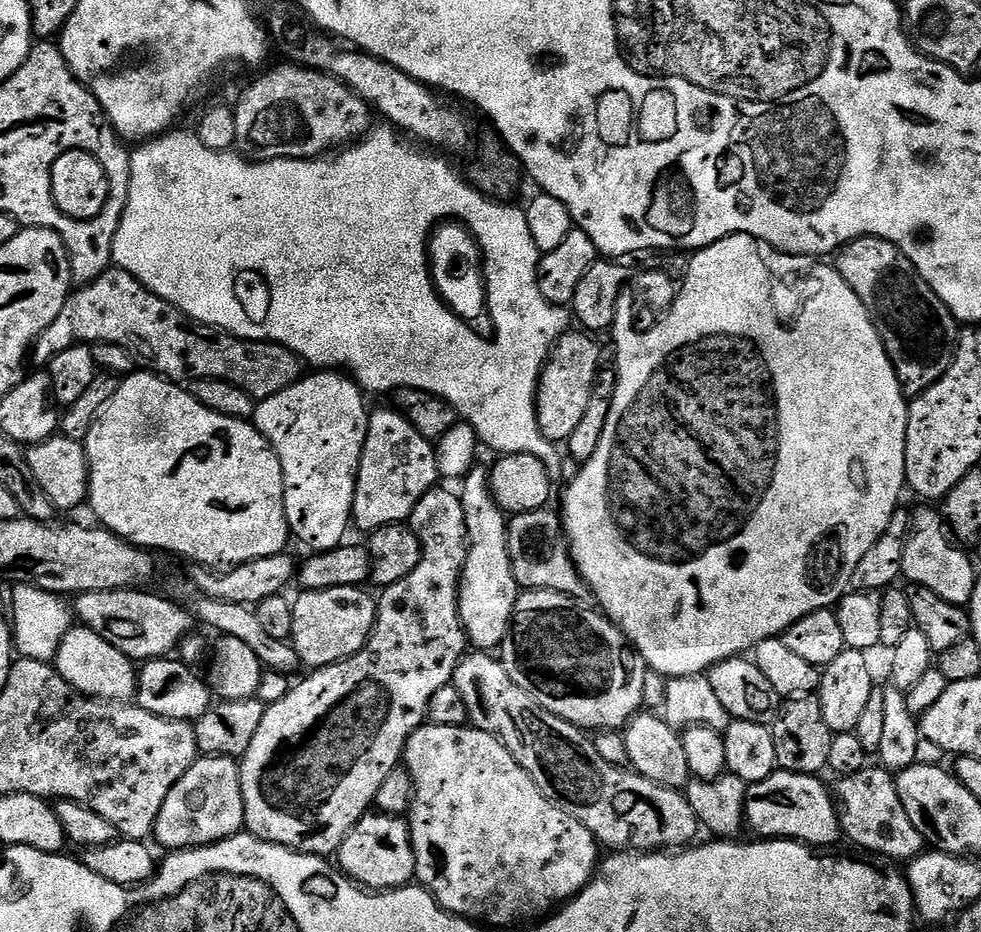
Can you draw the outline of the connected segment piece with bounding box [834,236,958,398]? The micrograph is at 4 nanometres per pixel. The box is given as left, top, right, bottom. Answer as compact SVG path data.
M863 236L851 240L840 249L838 259L835 271L866 306L905 397L921 396L952 364L958 335L956 317L916 273L915 266L882 238Z

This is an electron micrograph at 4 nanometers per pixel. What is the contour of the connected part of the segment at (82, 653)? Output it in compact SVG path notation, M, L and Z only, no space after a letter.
M83 626L69 628L58 650L54 667L71 688L77 688L84 696L99 698L105 702L128 702L136 695L138 668L122 650L110 646L94 630Z

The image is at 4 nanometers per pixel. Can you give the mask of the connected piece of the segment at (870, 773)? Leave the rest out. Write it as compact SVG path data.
M869 766L858 774L845 776L835 782L834 799L840 813L840 826L847 839L849 836L858 847L872 852L868 854L875 854L889 862L914 860L925 851L926 842L922 834L914 830L914 822L910 822L906 815L902 798L898 798L895 775L887 768Z

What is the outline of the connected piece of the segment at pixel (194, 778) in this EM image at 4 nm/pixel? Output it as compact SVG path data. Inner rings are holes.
M201 755L190 766L190 770L186 770L186 774L178 778L174 790L166 794L166 802L162 802L162 810L158 814L154 840L168 848L164 850L184 852L187 848L204 848L219 840L229 840L231 836L241 835L244 831L244 799L239 763L231 756Z

